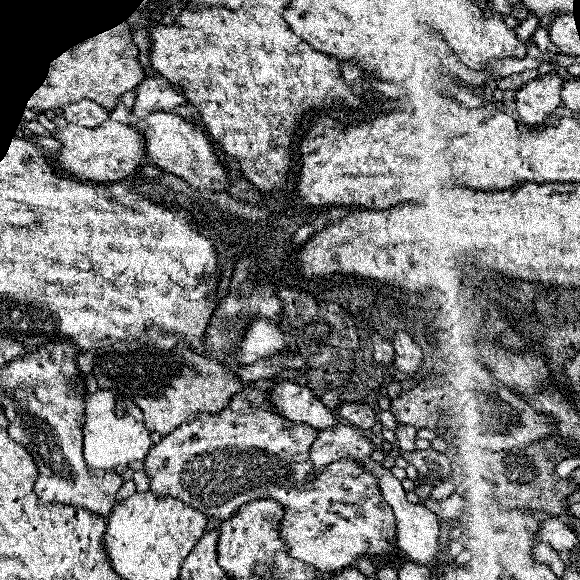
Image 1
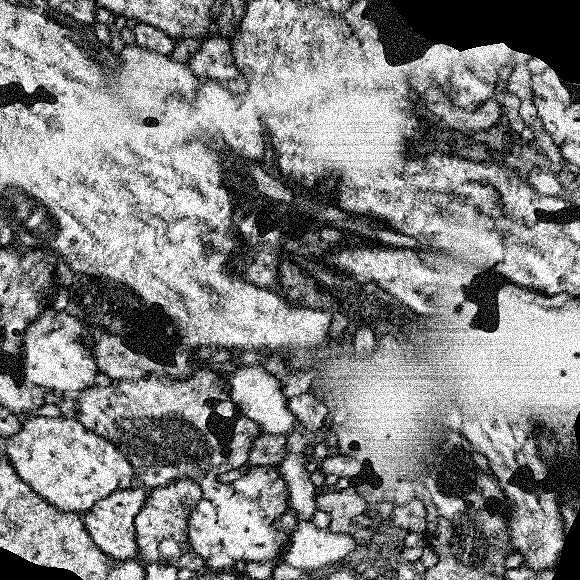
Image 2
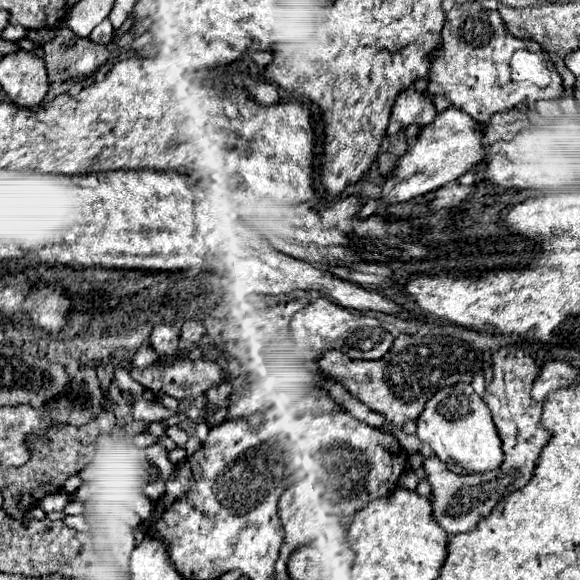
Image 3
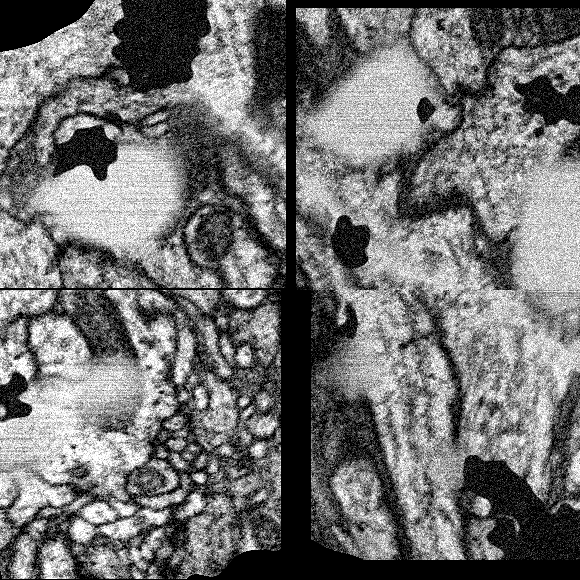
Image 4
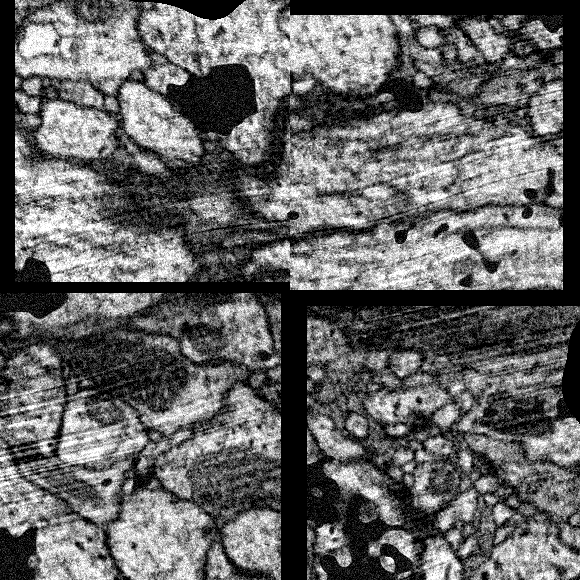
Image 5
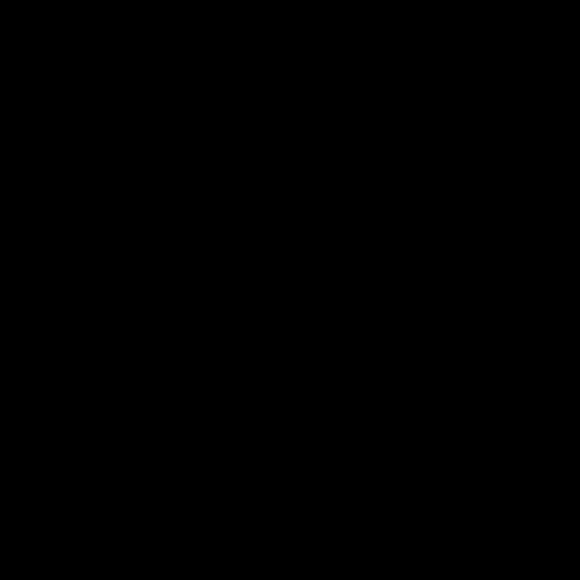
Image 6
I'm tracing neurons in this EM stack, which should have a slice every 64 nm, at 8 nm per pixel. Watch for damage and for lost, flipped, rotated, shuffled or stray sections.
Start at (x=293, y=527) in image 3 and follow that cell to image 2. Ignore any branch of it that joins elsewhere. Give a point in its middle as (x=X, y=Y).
(x=161, y=536)

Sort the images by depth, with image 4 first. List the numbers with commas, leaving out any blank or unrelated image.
4, 3, 5, 1, 2

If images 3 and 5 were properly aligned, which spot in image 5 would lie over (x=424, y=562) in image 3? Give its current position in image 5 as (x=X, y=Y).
(x=137, y=557)

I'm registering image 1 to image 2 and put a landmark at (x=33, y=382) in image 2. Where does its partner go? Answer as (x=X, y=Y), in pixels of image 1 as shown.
(x=100, y=469)

